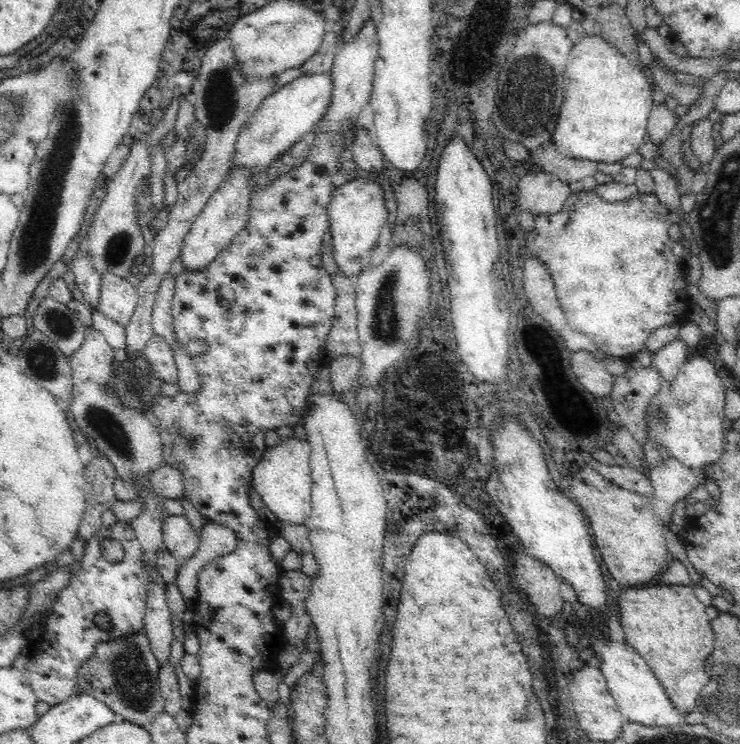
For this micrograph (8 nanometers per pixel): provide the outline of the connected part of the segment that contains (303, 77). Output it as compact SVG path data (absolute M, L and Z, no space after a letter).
M302 73L292 82L272 91L240 128L231 165L250 170L252 177L260 171L265 171L280 154L284 154L292 145L302 140L305 134L314 130L327 112L332 98L331 92L330 74L323 73Z

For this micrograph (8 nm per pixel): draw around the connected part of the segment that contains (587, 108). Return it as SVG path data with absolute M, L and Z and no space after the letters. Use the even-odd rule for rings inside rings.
M600 31L595 35L585 35L578 43L574 44L568 56L564 72L564 80L566 84L566 98L560 108L560 116L558 117L556 130L552 134L551 142L554 143L556 150L567 157L580 158L584 160L593 160L594 162L621 162L626 156L630 156L632 152L639 150L640 144L644 142L644 136L647 132L647 122L650 108L656 103L652 97L651 78L647 71L641 65L632 65L630 61L617 48L611 45L611 42Z

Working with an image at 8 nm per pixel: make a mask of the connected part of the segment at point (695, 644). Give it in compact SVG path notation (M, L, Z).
M657 583L624 587L618 607L625 640L660 678L672 706L684 716L695 710L698 695L710 678L704 672L704 660L712 654L714 634L706 606L696 598L694 587Z

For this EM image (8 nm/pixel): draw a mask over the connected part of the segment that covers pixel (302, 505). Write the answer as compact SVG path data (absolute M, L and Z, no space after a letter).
M294 437L284 438L274 446L266 448L260 461L253 468L254 489L278 521L305 525L306 520L311 518L313 481L309 467L310 454L311 447L308 441L297 440Z

